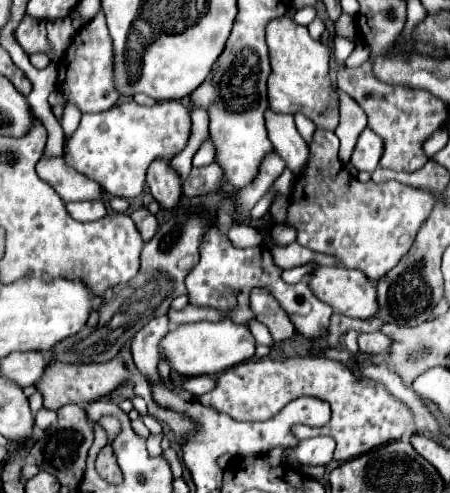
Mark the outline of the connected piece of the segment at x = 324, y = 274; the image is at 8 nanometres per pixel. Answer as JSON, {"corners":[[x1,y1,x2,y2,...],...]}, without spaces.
{"corners":[[317,268,309,276,309,286,315,296,319,296,325,304,335,308,337,312,349,316,349,318,359,318,359,320,369,320,375,318,379,312,379,302,377,302,377,288,375,284,361,272,361,270,347,270,347,268]]}

